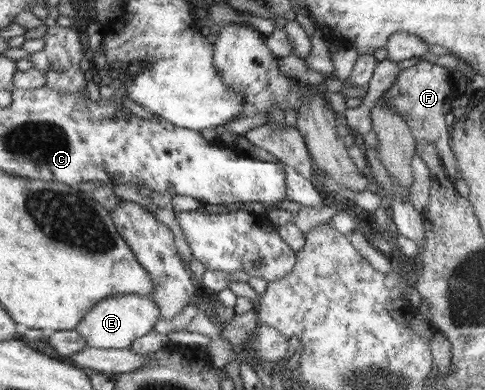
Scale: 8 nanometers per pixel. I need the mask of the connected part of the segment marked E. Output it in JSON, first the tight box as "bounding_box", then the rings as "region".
{"bounding_box":[74,294,159,350],"region":[[[132,294],[109,297],[98,302],[88,315],[85,315],[83,323],[80,323],[81,327],[78,326],[74,331],[85,339],[87,346],[103,350],[128,349],[138,338],[148,335],[156,328],[159,311],[151,296]]]}

